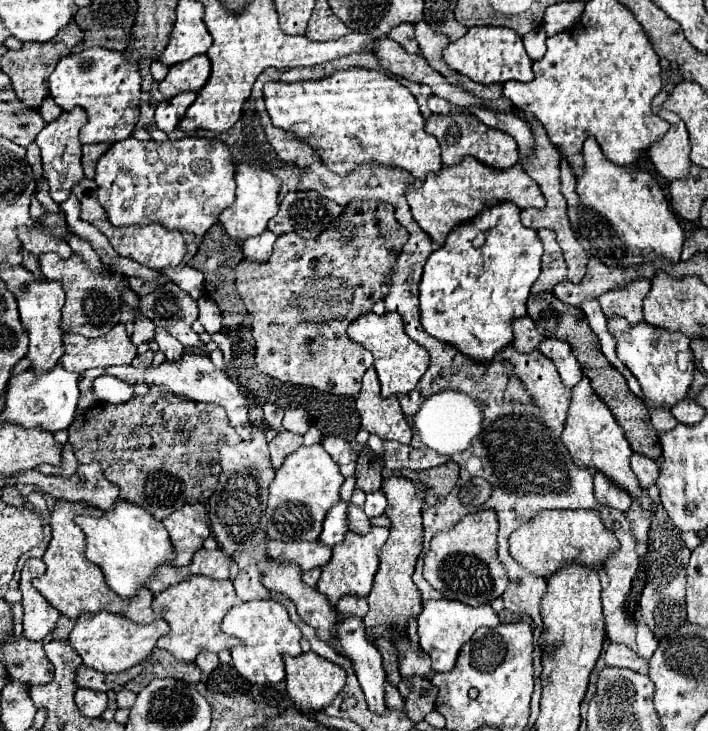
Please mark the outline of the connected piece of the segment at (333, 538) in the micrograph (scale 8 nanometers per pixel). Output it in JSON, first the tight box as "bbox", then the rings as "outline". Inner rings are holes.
{"bbox":[320,500,348,546],"outline":[[[340,500],[340,504],[336,504],[324,518],[324,528],[320,534],[320,542],[322,544],[330,544],[336,546],[344,540],[346,532],[348,532],[348,524],[346,524],[346,508],[348,504]]]}

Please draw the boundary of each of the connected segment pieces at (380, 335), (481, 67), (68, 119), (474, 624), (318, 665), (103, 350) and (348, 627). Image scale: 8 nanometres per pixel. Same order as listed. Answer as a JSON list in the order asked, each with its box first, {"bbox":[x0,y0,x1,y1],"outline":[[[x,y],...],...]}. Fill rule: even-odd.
[{"bbox":[348,312,430,398],"outline":[[[366,312],[348,326],[348,336],[350,340],[362,344],[366,350],[372,352],[374,368],[378,372],[382,386],[382,398],[388,398],[392,394],[408,394],[418,384],[418,380],[422,378],[422,374],[430,364],[428,352],[420,348],[420,344],[408,338],[408,334],[404,332],[404,324],[400,316],[396,316],[396,312],[384,312],[384,314]]]},{"bbox":[444,26,532,84],"outline":[[[476,26],[468,30],[468,36],[462,36],[460,40],[448,44],[444,50],[446,64],[456,70],[462,76],[468,76],[470,80],[478,84],[504,84],[508,80],[516,82],[532,82],[532,60],[524,50],[522,38],[508,30],[508,28],[496,28],[496,26]]]},{"bbox":[36,108,88,204],"outline":[[[74,108],[70,112],[62,112],[58,120],[50,122],[48,128],[44,128],[38,136],[36,136],[36,144],[40,148],[40,154],[42,154],[42,166],[44,166],[44,178],[48,182],[48,188],[50,188],[50,196],[56,204],[62,204],[64,200],[68,200],[70,192],[72,192],[72,186],[78,184],[82,178],[84,178],[84,172],[82,172],[82,162],[80,162],[80,156],[82,156],[82,144],[80,144],[80,128],[86,124],[88,116],[82,108]]]},{"bbox":[418,598,500,672],"outline":[[[440,598],[440,600],[428,600],[422,604],[422,612],[418,614],[418,636],[420,636],[420,648],[430,656],[432,670],[434,672],[450,672],[456,664],[458,652],[472,638],[472,634],[482,628],[494,628],[500,624],[498,614],[492,610],[490,604],[482,606],[466,606],[456,600]]]},{"bbox":[284,652,346,714],"outline":[[[302,652],[300,656],[284,656],[284,664],[286,664],[286,690],[290,694],[290,698],[300,706],[302,712],[310,714],[310,712],[320,712],[322,708],[326,708],[334,696],[342,690],[342,686],[346,684],[346,672],[342,666],[336,666],[334,662],[314,654],[314,652]]]},{"bbox":[60,324,136,372],"outline":[[[116,324],[106,336],[86,338],[80,334],[64,336],[64,356],[60,364],[70,372],[84,372],[90,368],[108,368],[130,364],[136,356],[136,346],[132,344],[124,324]]]},{"bbox":[338,618,388,714],"outline":[[[342,618],[338,622],[338,640],[342,646],[342,654],[352,660],[370,710],[376,714],[384,714],[388,708],[384,700],[386,672],[382,666],[382,654],[366,640],[362,618]]]}]

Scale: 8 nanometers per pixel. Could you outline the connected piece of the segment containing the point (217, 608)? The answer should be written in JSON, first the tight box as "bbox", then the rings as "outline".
{"bbox":[152,576,240,662],"outline":[[[192,576],[160,594],[154,596],[152,608],[158,616],[162,616],[170,624],[170,634],[158,640],[158,648],[168,650],[182,662],[192,662],[202,650],[220,652],[224,648],[232,648],[240,644],[240,640],[224,634],[220,630],[220,622],[224,614],[234,606],[234,586],[230,580],[212,580],[204,576]]]}

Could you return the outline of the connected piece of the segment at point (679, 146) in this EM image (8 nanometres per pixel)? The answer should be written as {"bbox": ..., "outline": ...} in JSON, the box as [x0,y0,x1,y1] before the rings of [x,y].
{"bbox":[648,118,690,180],"outline":[[[678,118],[678,124],[672,124],[670,130],[664,134],[660,142],[654,144],[654,148],[648,150],[650,160],[654,162],[656,170],[666,180],[682,180],[690,176],[690,142],[684,122]]]}

